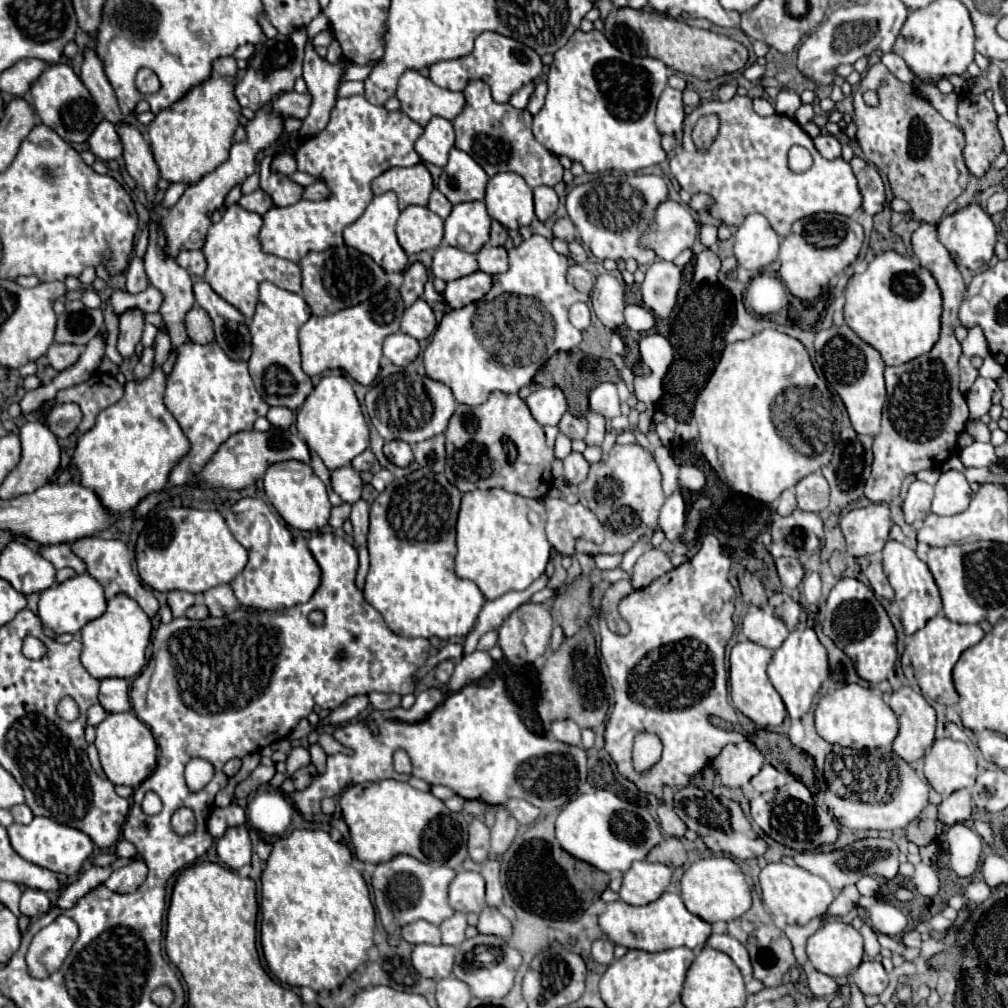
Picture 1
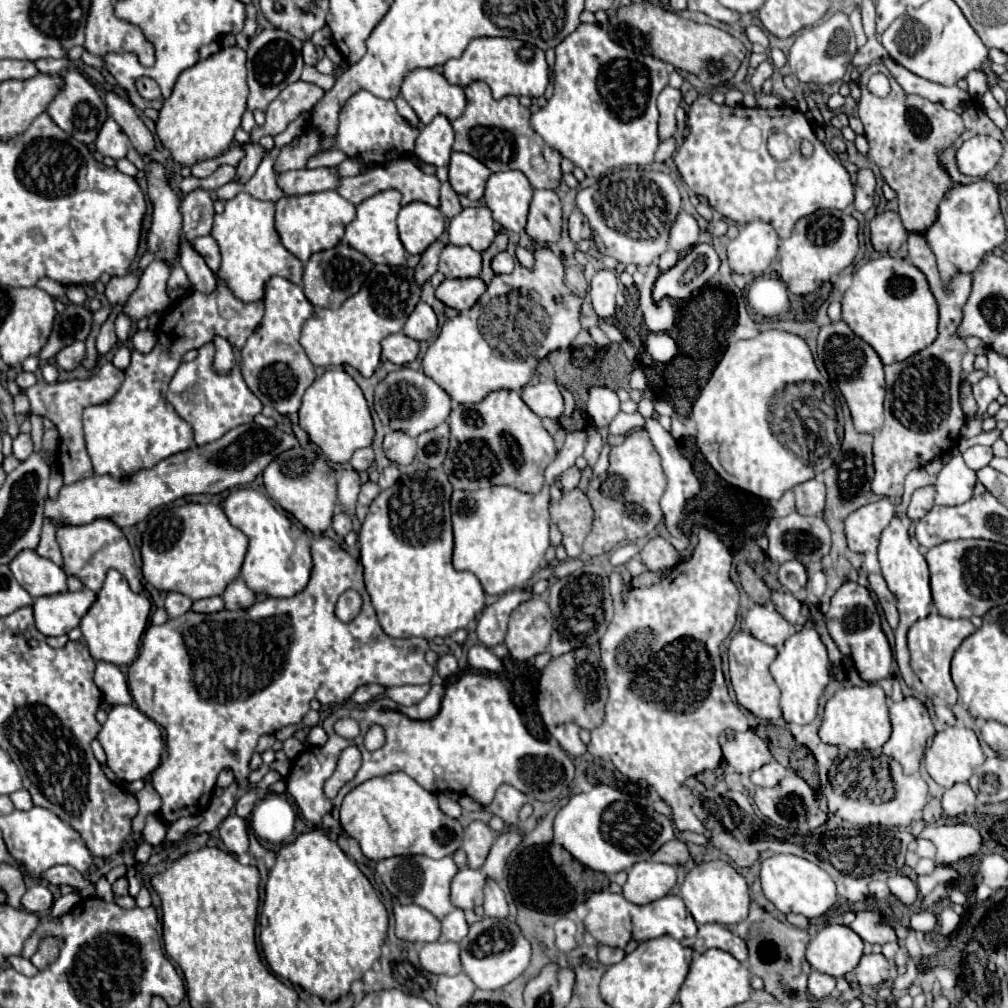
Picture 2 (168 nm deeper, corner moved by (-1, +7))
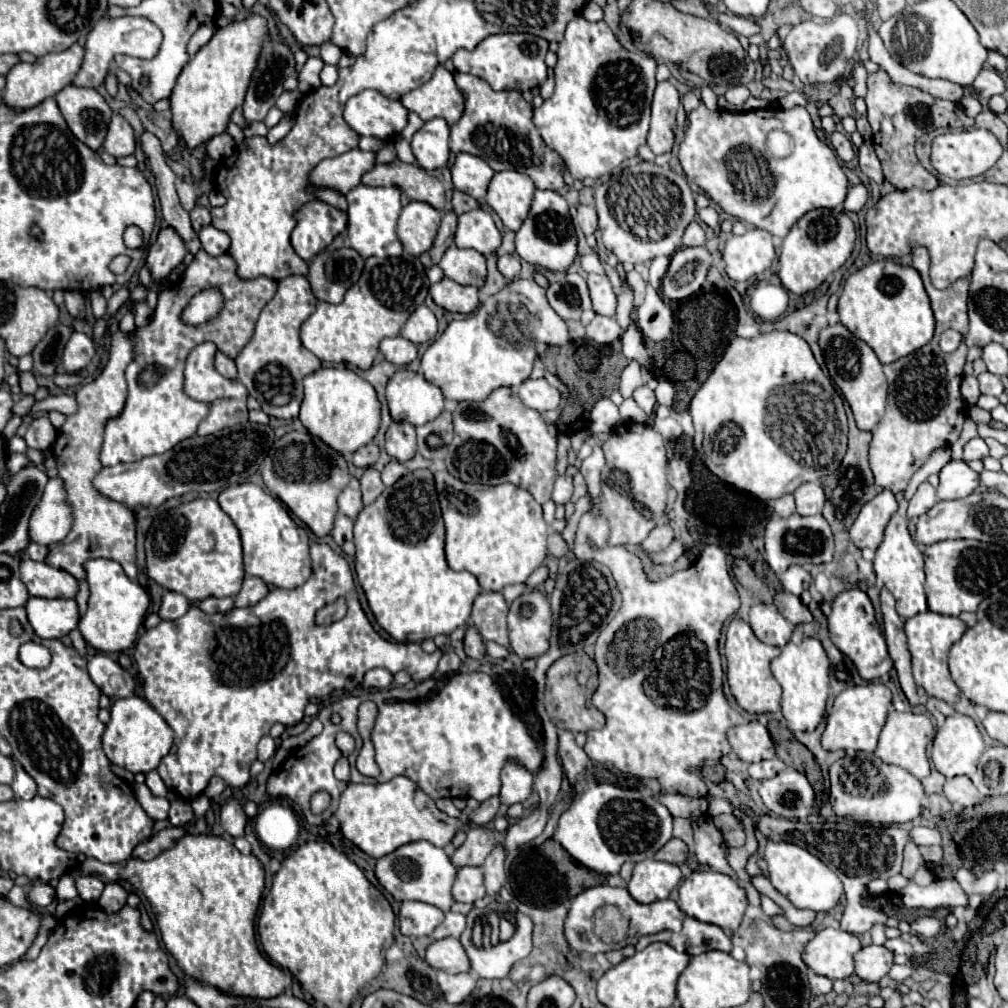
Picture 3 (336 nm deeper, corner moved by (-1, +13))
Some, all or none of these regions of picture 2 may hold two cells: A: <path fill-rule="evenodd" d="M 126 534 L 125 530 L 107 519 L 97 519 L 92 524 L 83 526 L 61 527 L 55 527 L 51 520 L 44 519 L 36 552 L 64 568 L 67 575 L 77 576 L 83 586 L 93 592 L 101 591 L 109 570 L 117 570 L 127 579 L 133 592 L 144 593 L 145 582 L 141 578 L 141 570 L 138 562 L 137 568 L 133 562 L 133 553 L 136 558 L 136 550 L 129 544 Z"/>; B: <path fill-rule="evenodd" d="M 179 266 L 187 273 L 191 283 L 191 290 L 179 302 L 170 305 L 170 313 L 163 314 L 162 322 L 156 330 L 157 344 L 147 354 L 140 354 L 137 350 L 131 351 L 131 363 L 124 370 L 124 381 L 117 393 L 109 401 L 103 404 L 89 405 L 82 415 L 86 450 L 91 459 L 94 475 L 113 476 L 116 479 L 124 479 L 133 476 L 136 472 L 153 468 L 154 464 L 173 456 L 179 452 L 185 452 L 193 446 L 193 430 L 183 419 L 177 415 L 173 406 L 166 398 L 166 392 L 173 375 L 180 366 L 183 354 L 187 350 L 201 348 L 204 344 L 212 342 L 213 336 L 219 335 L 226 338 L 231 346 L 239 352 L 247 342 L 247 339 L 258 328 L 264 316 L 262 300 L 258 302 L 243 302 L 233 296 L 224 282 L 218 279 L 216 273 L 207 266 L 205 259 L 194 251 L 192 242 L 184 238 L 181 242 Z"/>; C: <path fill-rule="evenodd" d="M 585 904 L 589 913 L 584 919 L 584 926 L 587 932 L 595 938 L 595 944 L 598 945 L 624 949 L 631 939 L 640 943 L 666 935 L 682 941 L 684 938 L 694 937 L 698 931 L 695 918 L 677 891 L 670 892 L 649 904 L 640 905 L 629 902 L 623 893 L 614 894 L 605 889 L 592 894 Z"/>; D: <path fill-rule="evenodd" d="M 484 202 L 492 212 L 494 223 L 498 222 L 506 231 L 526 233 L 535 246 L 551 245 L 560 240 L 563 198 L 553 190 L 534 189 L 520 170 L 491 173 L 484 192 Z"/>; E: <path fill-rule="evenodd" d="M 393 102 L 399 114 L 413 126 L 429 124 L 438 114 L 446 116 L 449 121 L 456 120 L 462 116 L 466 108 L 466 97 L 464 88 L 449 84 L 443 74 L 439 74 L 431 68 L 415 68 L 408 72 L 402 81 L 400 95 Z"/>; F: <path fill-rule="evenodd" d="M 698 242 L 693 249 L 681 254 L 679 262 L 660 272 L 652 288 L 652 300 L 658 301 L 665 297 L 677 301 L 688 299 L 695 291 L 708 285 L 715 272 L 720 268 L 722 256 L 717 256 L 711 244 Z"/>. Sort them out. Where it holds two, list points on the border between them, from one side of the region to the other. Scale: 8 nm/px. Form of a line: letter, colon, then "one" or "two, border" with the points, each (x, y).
A: two, border (56, 527), (55, 538), (62, 554), (63, 566)
B: two, border (218, 279), (216, 288), (208, 294), (195, 289), (191, 290)
C: one
D: two, border (534, 189), (527, 212), (527, 221), (523, 228), (524, 232)
E: two, border (400, 94), (412, 109), (421, 124)
F: one

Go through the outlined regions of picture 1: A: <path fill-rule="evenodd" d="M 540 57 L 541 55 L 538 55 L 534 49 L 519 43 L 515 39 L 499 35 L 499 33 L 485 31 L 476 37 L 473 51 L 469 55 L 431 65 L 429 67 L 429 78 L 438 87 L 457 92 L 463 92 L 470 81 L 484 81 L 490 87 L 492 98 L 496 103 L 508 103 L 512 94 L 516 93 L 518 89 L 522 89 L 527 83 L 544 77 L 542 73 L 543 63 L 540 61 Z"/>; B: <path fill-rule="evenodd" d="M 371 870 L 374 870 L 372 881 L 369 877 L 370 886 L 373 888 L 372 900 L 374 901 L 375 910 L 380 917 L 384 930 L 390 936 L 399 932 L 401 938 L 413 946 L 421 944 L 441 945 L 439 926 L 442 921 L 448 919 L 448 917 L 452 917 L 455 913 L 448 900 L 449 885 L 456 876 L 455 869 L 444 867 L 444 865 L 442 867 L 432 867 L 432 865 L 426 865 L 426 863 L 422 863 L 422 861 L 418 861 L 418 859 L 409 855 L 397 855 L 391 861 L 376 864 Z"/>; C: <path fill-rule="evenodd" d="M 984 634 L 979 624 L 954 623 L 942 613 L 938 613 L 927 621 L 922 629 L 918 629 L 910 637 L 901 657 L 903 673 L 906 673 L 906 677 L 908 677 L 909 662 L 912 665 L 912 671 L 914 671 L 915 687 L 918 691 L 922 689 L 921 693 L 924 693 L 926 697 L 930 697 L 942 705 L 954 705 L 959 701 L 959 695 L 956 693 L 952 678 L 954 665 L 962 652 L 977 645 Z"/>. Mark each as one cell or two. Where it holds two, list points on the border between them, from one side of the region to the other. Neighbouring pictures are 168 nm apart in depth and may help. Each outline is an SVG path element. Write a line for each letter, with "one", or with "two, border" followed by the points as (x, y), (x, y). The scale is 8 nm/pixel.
A: one
B: two, border (438, 926), (427, 920), (419, 919), (408, 922), (399, 932)
C: one

